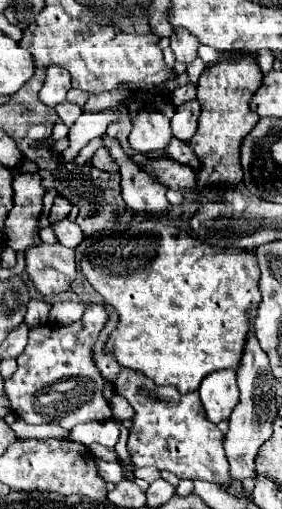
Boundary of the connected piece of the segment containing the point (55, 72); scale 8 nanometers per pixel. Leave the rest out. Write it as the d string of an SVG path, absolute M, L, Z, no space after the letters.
M49 66L43 88L39 92L39 100L47 106L57 106L59 102L65 100L69 90L71 90L71 78L69 78L67 70L63 70L59 66Z

